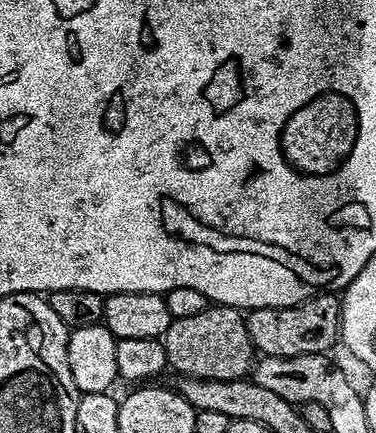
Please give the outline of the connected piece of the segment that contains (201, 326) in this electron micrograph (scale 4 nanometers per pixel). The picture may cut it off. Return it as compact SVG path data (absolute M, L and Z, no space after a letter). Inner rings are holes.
M209 304L195 316L172 318L161 339L168 367L184 378L237 380L252 373L257 358L255 345L249 340L247 319L234 306Z

